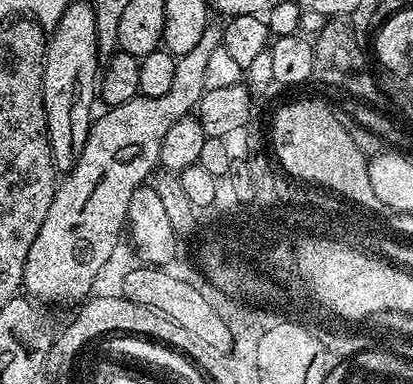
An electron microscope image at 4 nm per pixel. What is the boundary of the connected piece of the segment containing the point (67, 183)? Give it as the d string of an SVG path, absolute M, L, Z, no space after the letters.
M209 24L196 47L177 57L174 84L170 84L170 92L166 96L137 96L126 104L105 109L105 114L93 121L78 160L57 185L50 212L46 212L46 220L42 220L42 228L38 228L34 244L30 244L30 256L26 256L26 268L23 270L23 289L29 295L41 297L44 301L67 299L71 304L80 304L93 293L92 285L95 284L100 269L104 270L110 260L116 231L126 227L130 196L133 196L135 189L145 185L151 179L152 171L157 169L166 132L170 132L170 128L174 128L178 120L189 117L199 107L200 97L205 91L206 60L210 60L212 53L221 45L221 27Z

